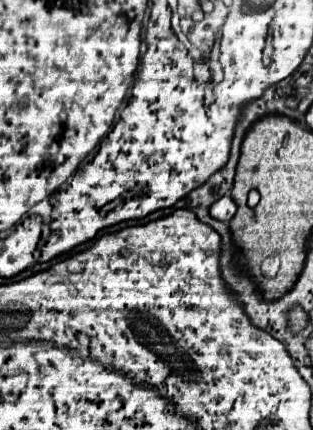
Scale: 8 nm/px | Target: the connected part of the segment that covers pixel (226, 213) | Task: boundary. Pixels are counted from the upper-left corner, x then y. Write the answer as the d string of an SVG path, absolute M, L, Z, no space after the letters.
M223 195L223 197L217 199L217 201L211 205L211 209L209 209L209 213L211 213L215 219L225 221L225 223L231 221L231 217L235 215L235 211L237 211L237 203L233 203L231 195Z

